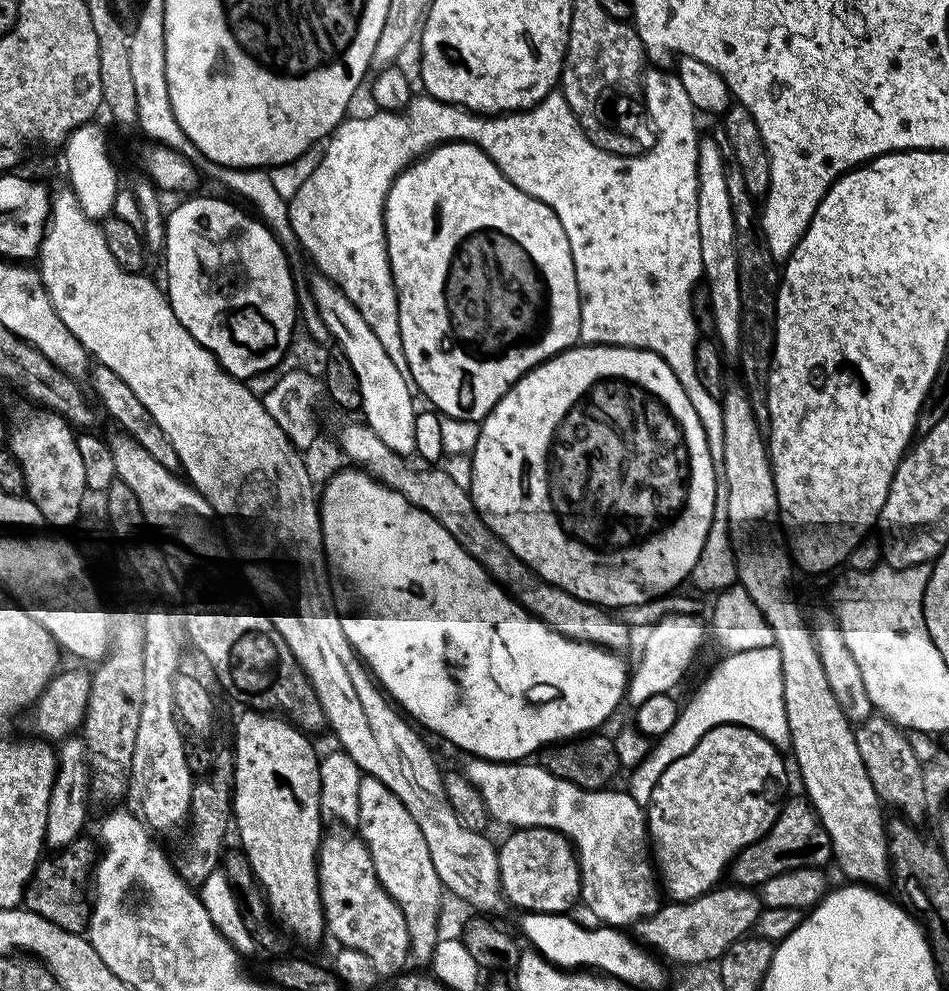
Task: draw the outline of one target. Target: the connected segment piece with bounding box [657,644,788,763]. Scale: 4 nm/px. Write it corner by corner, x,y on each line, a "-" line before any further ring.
773,644
756,649
733,651
726,655
697,688
690,702
681,709
679,716
669,732
659,741
665,763
685,756
705,736
709,729
718,725
734,724
754,729
761,736
767,732
788,732
788,719
785,718
784,683
782,682
782,656

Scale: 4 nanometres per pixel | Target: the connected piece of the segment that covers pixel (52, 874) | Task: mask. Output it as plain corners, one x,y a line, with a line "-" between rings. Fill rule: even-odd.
79,843
76,847
68,851
59,851
53,855
53,860
48,859
48,856
43,857
33,872
32,879
28,881
27,890
24,894
23,903
29,911
36,912
40,917
46,918
47,921
54,922
59,928
62,928
70,933
82,934
87,931
88,920
90,918
91,907
84,900
84,880
89,877
92,858
90,860
87,854
87,846

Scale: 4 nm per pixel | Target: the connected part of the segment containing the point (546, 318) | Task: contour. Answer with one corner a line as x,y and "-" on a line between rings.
461,140
453,144
439,144
400,172
386,198
384,229
392,281
398,298
398,326
406,366
412,375
412,383
420,388
420,396
428,399
433,404
429,405
441,417
448,420
483,420
530,369
538,367
551,356
569,351
580,340
580,295
574,274
574,258
570,254
566,230
562,230
562,222
558,222
558,214
554,214
546,202
518,190
518,186
503,176
498,166
478,146

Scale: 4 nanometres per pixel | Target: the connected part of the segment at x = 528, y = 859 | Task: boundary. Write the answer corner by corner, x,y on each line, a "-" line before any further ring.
516,828
508,834
504,841
499,841
496,853
503,899
508,899
514,907
525,913
571,913
571,908
580,900
580,864
576,860
573,845
551,828

